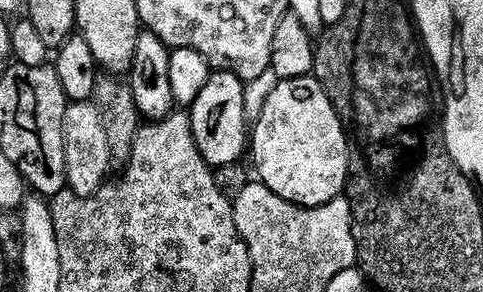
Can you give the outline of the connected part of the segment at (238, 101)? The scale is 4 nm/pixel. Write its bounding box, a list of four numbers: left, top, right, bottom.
[188,71,248,164]

